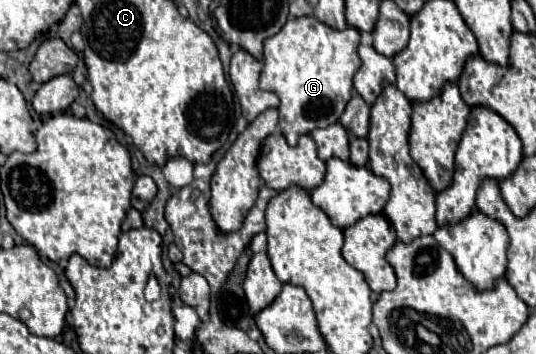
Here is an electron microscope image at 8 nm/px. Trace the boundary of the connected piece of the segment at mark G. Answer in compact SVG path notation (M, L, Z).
M315 17L289 19L275 37L265 41L265 65L259 87L277 93L281 101L279 125L289 145L297 145L301 135L307 135L317 127L339 123L345 105L353 95L353 75L361 67L357 47L357 29L349 27L345 31L335 31L315 21Z

